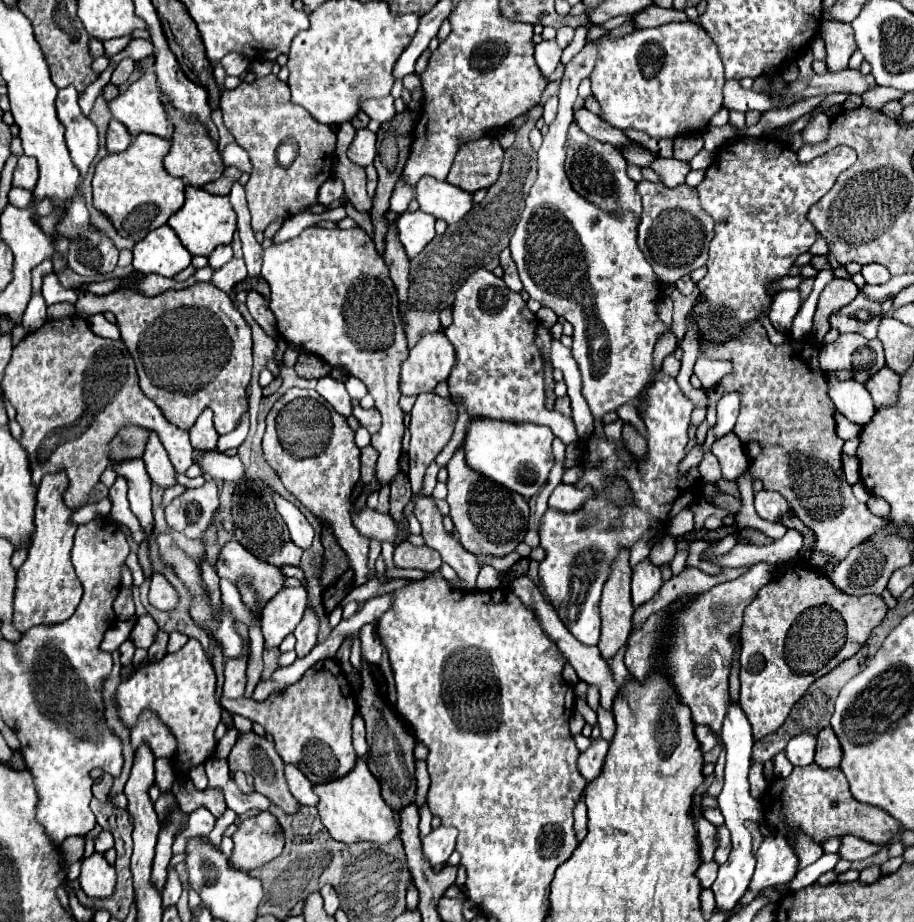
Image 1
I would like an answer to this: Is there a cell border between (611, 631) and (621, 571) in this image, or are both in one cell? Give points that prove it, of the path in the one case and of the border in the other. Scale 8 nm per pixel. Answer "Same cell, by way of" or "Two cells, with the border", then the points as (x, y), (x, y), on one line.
Same cell, by way of (612, 602)

